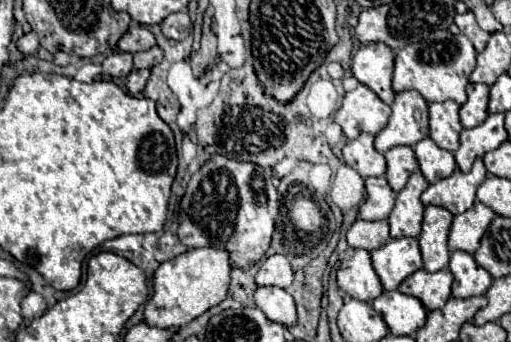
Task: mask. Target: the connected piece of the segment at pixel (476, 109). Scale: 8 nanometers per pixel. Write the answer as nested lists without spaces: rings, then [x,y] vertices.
[[[468,83],[468,101],[460,107],[460,123],[464,129],[476,127],[488,117],[488,91],[490,87],[484,83]]]

